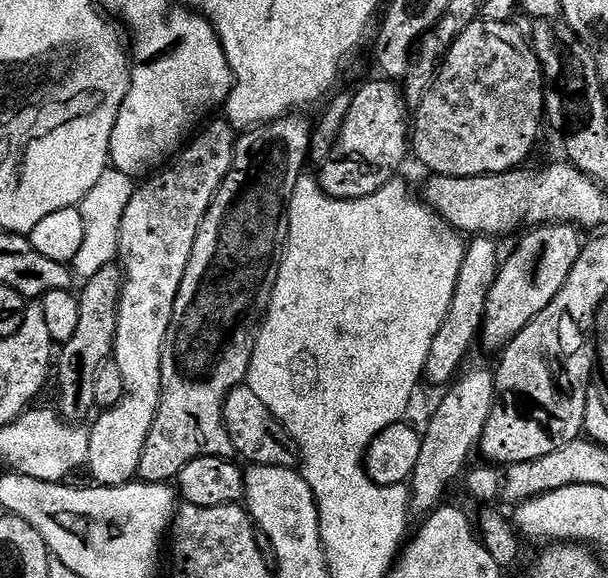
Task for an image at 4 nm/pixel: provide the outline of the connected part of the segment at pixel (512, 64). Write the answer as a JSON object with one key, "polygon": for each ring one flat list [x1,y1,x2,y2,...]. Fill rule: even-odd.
{"polygon":[[478,19,462,31,460,38,454,43,454,47,446,55,444,65,436,77,436,82,426,91,426,95,420,100,414,109,414,124,410,129,410,149,422,164,429,170,429,174,437,177,490,177,493,173,510,173,513,169,519,169,525,164,524,161,536,149,536,140,540,137,540,128,545,128,546,114,544,102,546,100,546,86,544,83,544,69,540,60,536,58,536,50,532,48,529,38,519,33,515,27,507,22,490,23]]}

